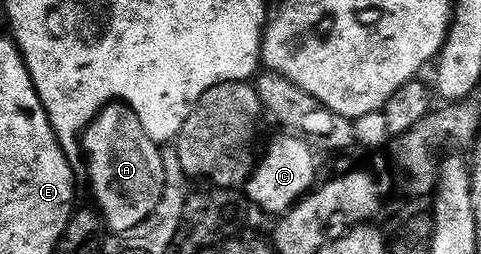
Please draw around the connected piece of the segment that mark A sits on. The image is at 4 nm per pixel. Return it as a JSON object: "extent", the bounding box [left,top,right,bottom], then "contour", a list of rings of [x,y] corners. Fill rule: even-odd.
{"extent":[81,103,165,234],"contour":[[[122,103],[107,105],[91,120],[91,125],[81,138],[81,149],[87,153],[87,173],[91,176],[91,189],[95,192],[94,204],[101,214],[106,228],[115,233],[130,234],[157,207],[165,187],[165,167],[163,166],[163,149],[145,135],[141,123],[130,107]]]}

